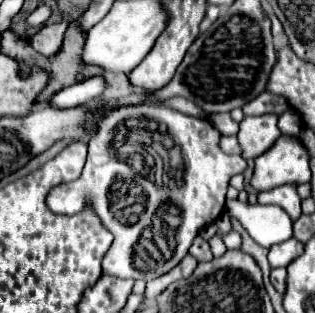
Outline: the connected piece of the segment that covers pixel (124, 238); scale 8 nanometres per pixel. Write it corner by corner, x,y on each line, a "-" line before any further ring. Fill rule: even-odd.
167,106
111,108
103,114
95,136
89,140
89,156
81,178
55,186
47,196
47,206
59,214
77,214
89,204
101,224
115,236
103,260
103,272
119,278
151,280
169,272
187,256
199,230
215,222
223,212
229,180
247,168
241,156
229,156
221,150
219,138
221,132
209,120
193,118
-
117,158
135,158
135,168
-
163,204
173,204
181,218
175,254
159,270
141,272
133,266
133,248

